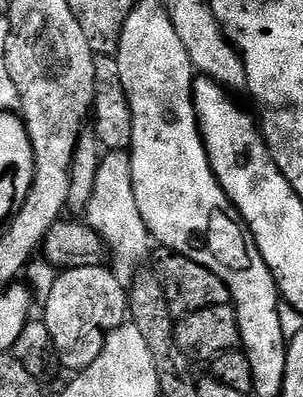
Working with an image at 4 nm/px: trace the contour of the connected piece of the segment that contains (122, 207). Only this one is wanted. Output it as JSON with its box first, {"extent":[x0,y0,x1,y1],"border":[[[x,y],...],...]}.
{"extent":[86,151,154,289],"border":[[[109,151],[101,158],[86,214],[88,226],[102,236],[104,246],[108,248],[112,276],[119,279],[125,289],[131,288],[133,281],[141,274],[140,266],[149,262],[154,240],[134,197],[132,156],[128,151]]]}

